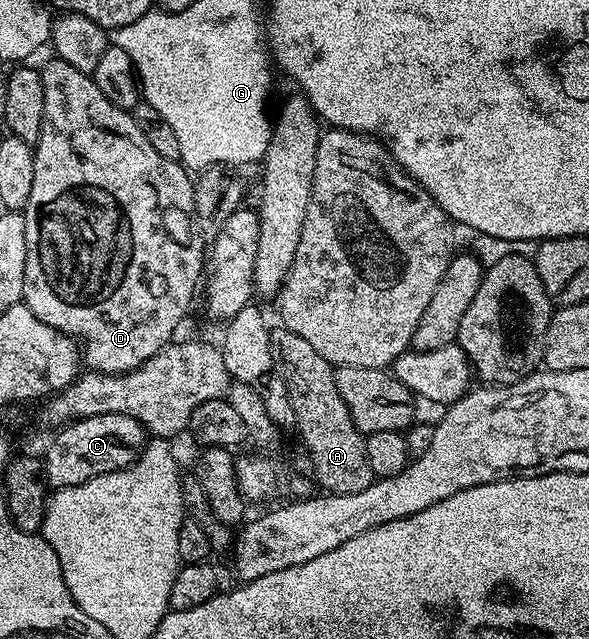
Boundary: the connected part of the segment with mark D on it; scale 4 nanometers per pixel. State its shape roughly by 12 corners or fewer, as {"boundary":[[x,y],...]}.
{"boundary":[[52,58],[22,303],[117,376],[206,268],[194,180]]}

